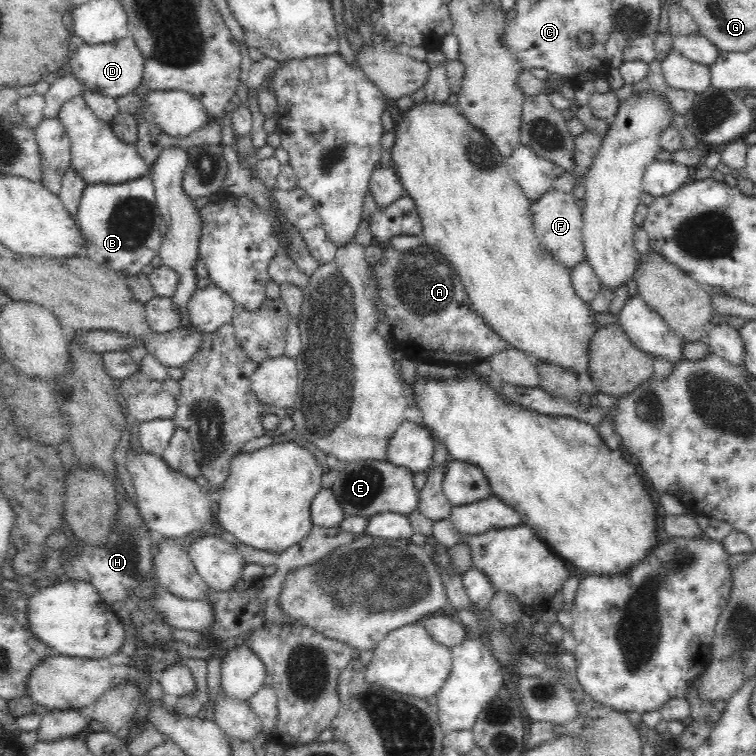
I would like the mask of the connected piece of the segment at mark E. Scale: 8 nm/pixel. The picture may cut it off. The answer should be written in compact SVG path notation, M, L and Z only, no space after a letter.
M360 460L346 464L346 472L340 474L332 488L345 516L372 517L390 511L410 516L418 510L419 492L414 487L414 473L410 469L394 466L386 460Z

